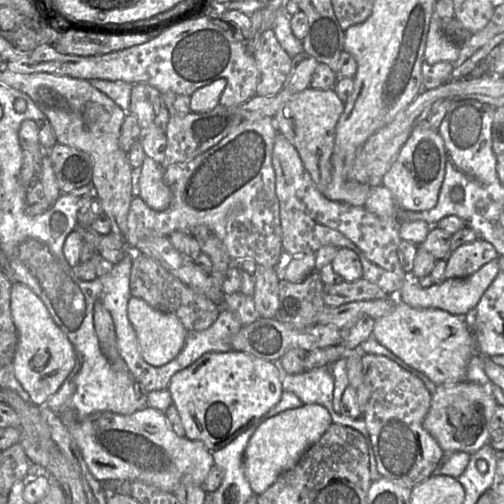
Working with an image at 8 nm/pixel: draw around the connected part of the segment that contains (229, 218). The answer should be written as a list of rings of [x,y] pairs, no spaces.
[[[262,116],[243,120],[219,143],[206,152],[186,162],[173,164],[164,169],[163,180],[170,188],[172,201],[164,211],[151,209],[138,195],[131,200],[127,218],[127,246],[135,249],[141,239],[169,236],[174,231],[191,232],[196,226],[205,225],[224,244],[230,258],[253,258],[257,264],[275,267],[283,253],[280,205],[276,195],[275,171],[272,153],[278,134],[274,117]]]

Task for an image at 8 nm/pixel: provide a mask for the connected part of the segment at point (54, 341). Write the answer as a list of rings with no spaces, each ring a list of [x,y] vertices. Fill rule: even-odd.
[[[12,283],[10,309],[18,334],[13,359],[15,377],[37,406],[46,401],[63,384],[76,363],[76,352],[68,337],[55,324],[44,302],[27,286]]]

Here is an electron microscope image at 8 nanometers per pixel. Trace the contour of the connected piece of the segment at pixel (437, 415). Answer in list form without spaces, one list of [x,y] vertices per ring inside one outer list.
[[[463,381],[437,385],[423,427],[446,454],[465,452],[472,455],[489,444],[490,423],[497,406],[488,382]]]

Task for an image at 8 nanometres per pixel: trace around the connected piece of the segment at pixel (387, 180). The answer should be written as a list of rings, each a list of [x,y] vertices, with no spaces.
[[[426,119],[412,130],[383,176],[382,184],[390,190],[400,208],[414,212],[429,211],[438,201],[445,175],[445,162],[444,141],[439,132],[427,124]]]

